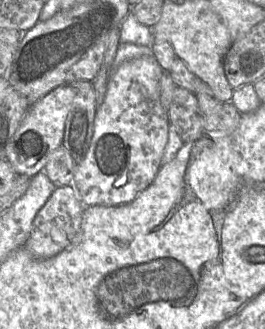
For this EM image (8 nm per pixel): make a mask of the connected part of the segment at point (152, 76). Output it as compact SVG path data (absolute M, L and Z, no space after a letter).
M148 56L123 62L109 76L104 101L96 109L91 144L84 159L76 164L72 182L85 207L128 204L148 188L157 176L169 128L167 110L160 99L160 79L163 72L157 59Z

